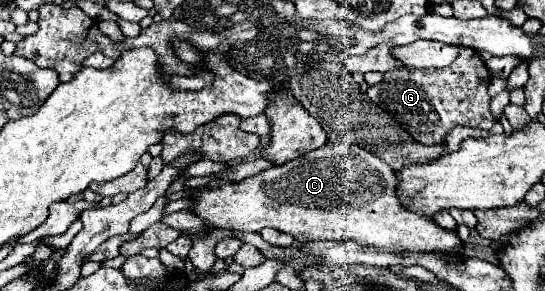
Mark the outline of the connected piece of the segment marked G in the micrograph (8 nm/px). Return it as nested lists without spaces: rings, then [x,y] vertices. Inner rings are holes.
[[[463,48],[455,64],[447,68],[399,68],[389,70],[383,80],[367,90],[367,96],[385,112],[389,112],[417,142],[443,144],[447,132],[455,126],[471,126],[491,130],[495,118],[491,114],[491,96],[487,86],[491,72],[485,68],[479,52]]]

